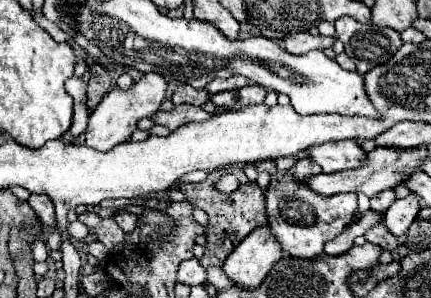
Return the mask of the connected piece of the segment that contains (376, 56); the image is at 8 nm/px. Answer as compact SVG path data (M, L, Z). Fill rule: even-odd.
M340 17L334 25L336 37L344 43L344 51L354 61L360 75L388 63L388 59L402 47L400 33L388 27L358 23L352 17Z

